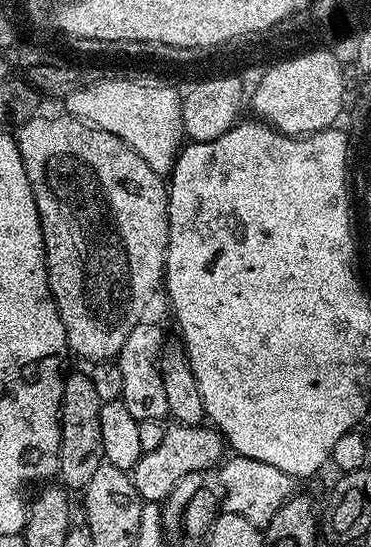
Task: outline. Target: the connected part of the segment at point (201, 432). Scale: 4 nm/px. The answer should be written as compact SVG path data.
M173 424L168 427L163 441L155 452L142 454L131 471L132 482L142 503L161 504L174 488L176 481L187 472L209 472L226 457L227 443L220 430L209 424L182 426Z

